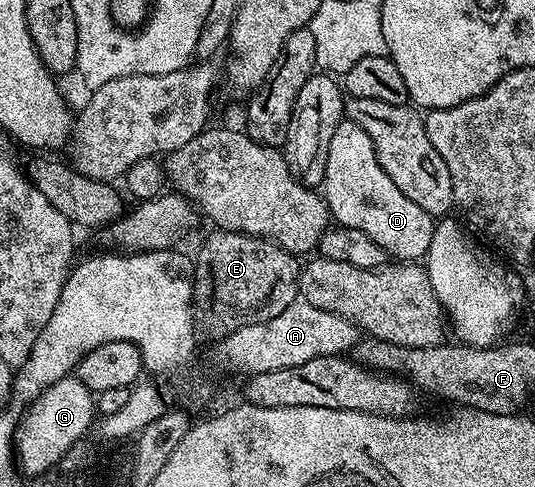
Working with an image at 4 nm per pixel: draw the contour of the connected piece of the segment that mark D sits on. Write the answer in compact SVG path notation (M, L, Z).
M347 117L342 118L327 148L323 198L329 206L330 216L340 226L367 233L367 237L371 237L375 245L383 245L385 252L394 260L424 260L431 245L434 216L399 193L399 185L383 173L383 165L379 165L379 157L375 157L375 145L371 145L371 137L367 137L366 131L359 129L359 125Z

